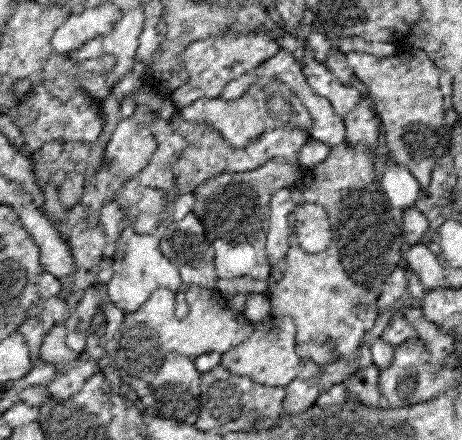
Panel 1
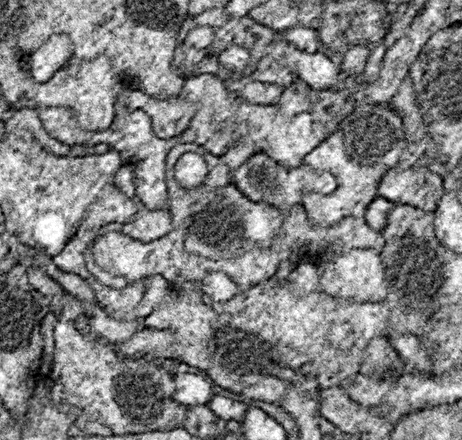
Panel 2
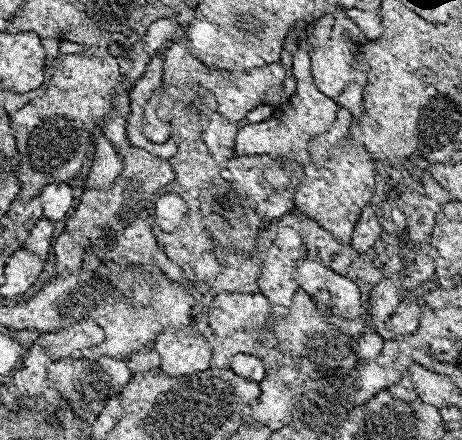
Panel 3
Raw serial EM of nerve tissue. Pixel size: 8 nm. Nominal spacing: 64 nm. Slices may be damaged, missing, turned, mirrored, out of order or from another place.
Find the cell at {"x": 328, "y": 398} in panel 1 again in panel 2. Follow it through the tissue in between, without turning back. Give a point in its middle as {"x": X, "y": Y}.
{"x": 413, "y": 350}

